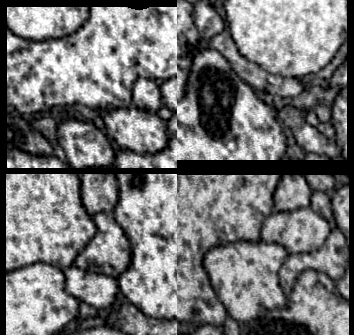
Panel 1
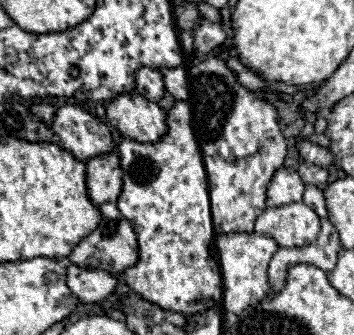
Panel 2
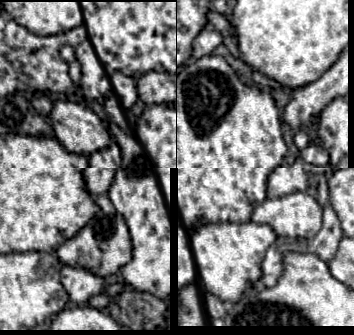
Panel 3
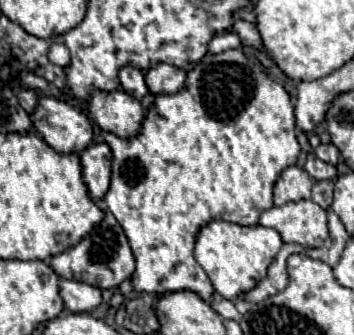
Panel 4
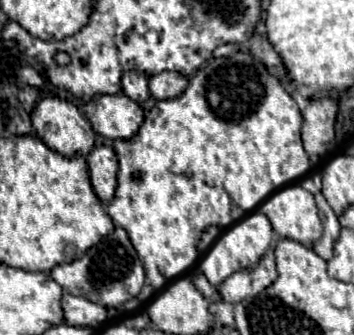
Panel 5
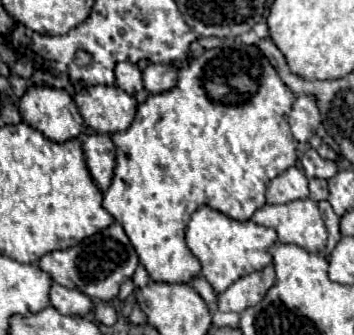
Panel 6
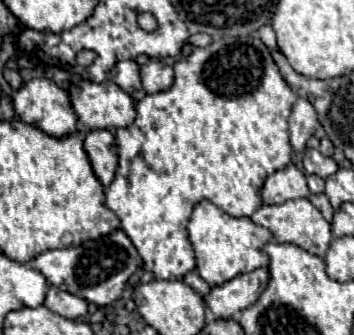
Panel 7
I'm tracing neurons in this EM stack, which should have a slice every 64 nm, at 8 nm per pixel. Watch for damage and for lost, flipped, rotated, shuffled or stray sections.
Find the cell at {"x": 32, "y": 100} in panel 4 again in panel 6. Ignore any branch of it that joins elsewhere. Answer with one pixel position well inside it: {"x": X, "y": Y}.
{"x": 20, "y": 85}

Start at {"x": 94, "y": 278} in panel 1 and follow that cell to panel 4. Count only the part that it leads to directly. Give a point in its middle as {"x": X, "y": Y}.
{"x": 78, "y": 297}

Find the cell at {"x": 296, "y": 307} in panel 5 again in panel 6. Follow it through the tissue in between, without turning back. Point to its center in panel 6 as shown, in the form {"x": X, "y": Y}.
{"x": 305, "y": 321}

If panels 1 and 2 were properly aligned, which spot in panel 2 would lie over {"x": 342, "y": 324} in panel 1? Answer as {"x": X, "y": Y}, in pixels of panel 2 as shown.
{"x": 338, "y": 319}

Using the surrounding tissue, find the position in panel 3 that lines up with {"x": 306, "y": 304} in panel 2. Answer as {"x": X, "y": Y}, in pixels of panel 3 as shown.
{"x": 308, "y": 295}

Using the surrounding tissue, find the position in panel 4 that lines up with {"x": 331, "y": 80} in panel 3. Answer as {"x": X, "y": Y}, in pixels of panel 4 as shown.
{"x": 342, "y": 79}

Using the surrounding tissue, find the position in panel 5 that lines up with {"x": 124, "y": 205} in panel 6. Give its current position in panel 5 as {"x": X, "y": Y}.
{"x": 130, "y": 214}

